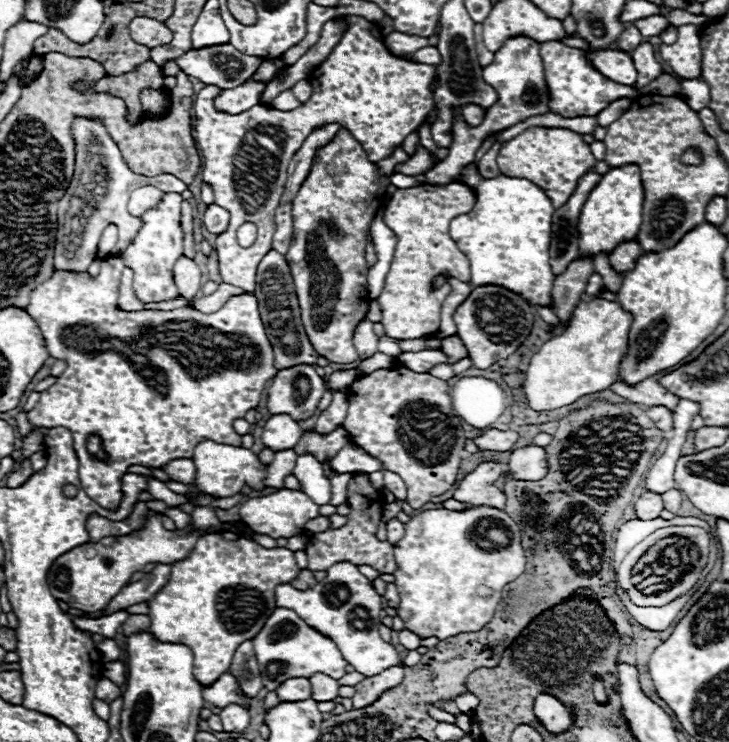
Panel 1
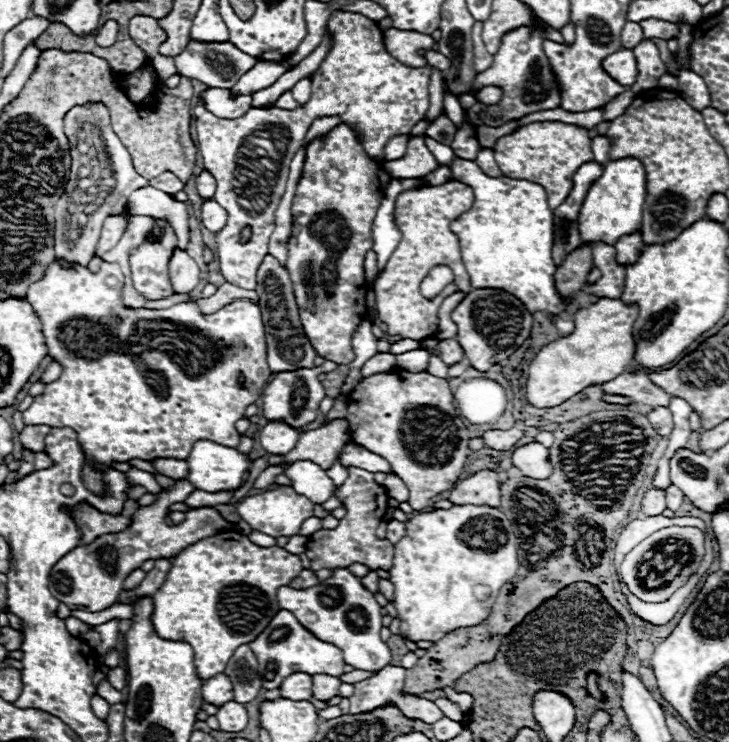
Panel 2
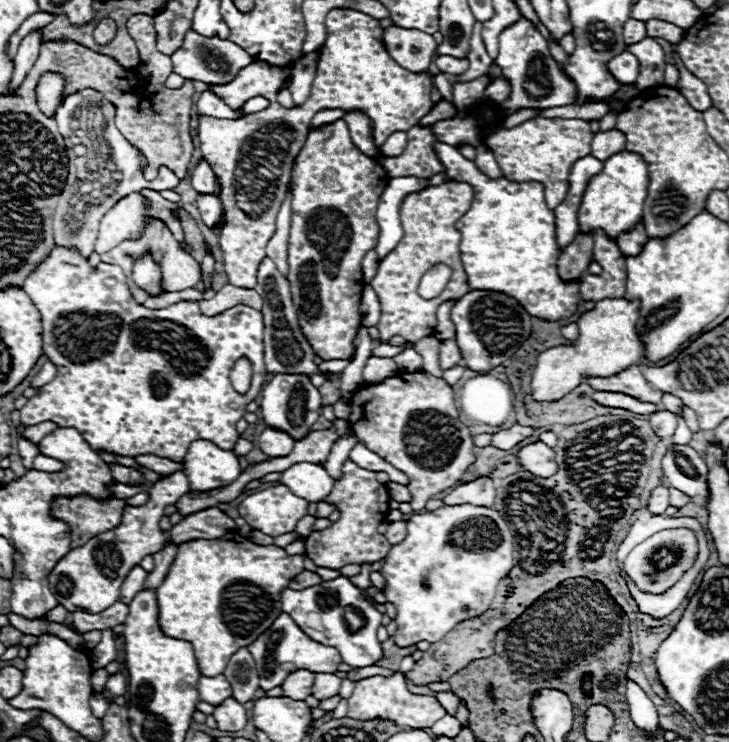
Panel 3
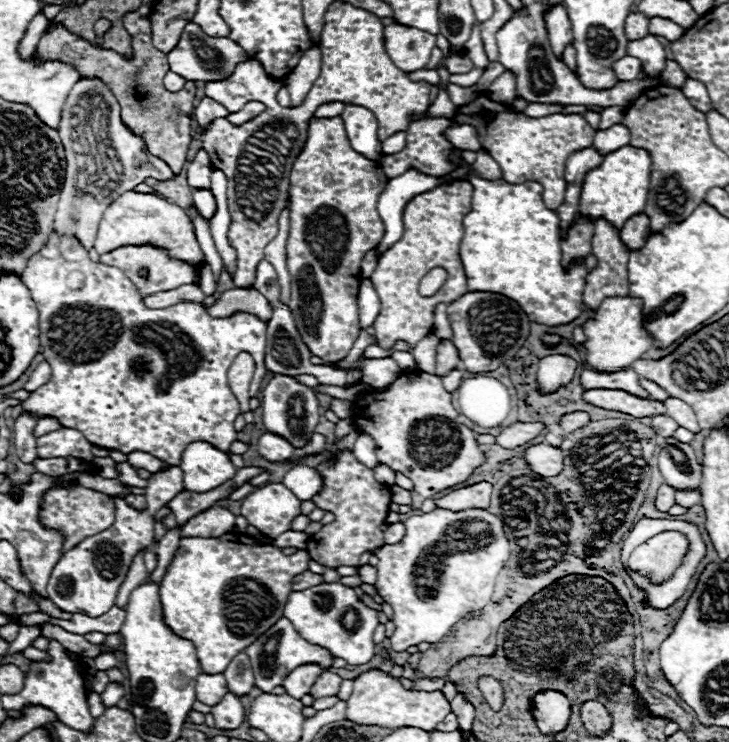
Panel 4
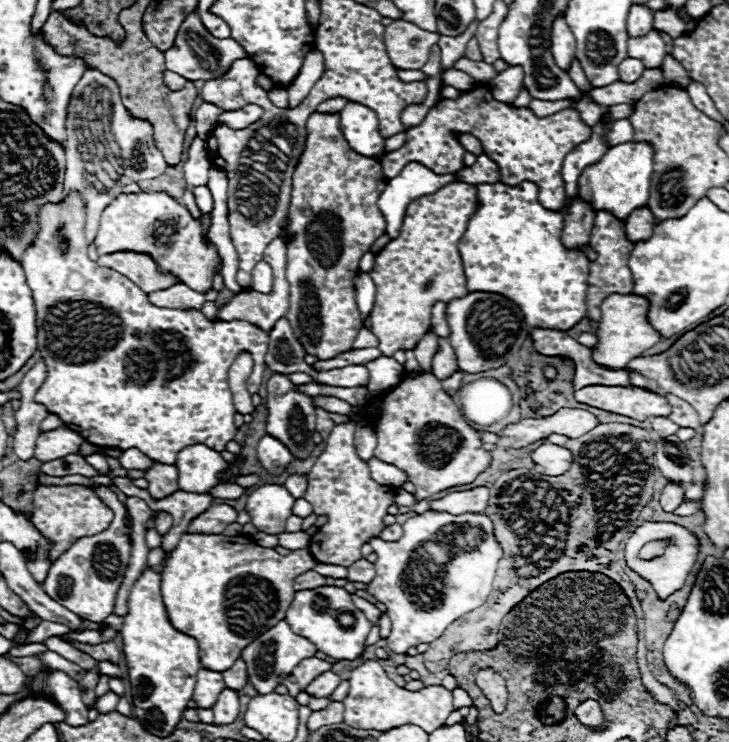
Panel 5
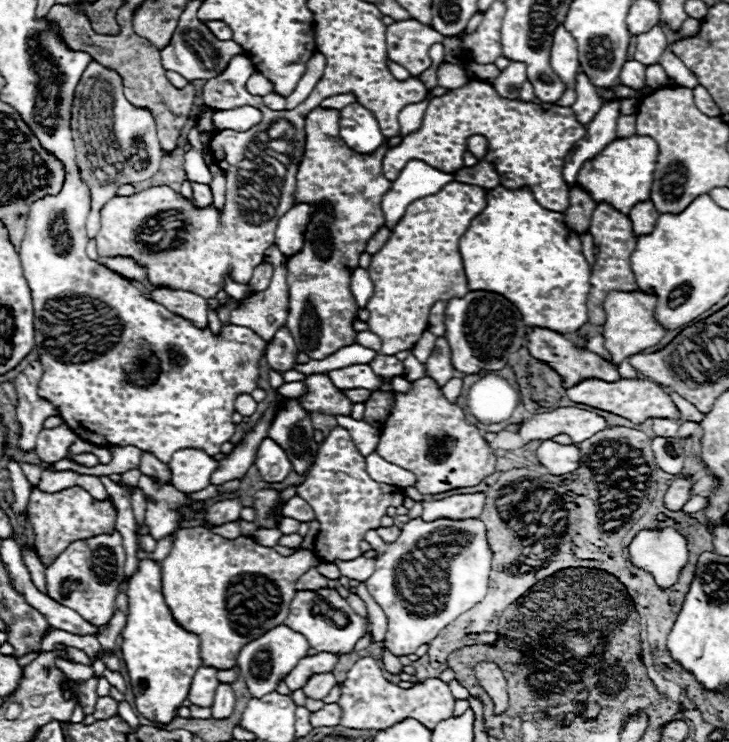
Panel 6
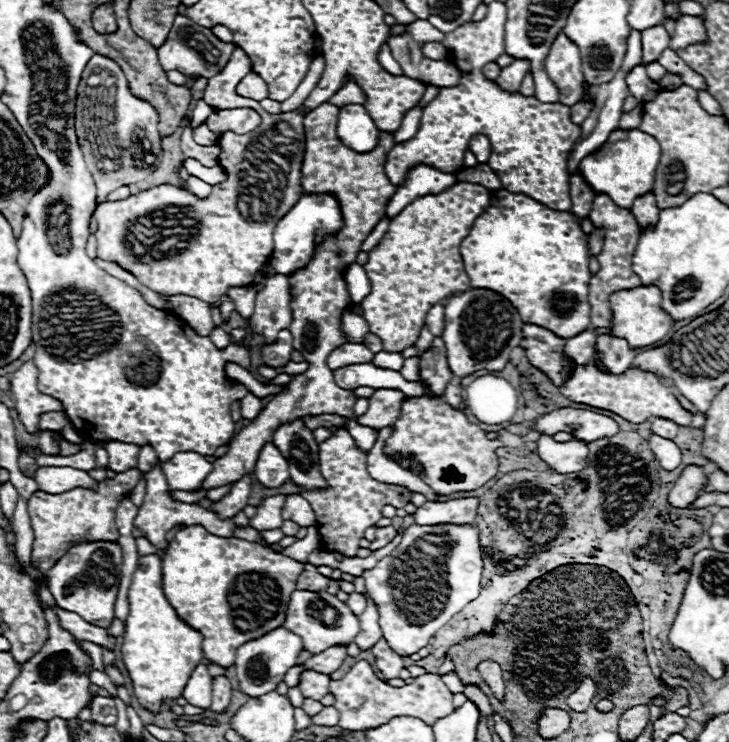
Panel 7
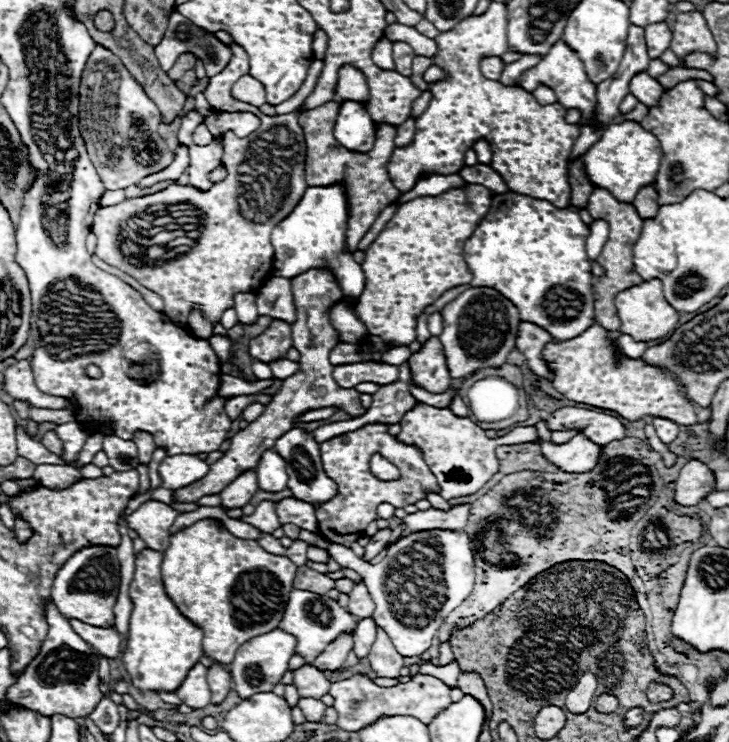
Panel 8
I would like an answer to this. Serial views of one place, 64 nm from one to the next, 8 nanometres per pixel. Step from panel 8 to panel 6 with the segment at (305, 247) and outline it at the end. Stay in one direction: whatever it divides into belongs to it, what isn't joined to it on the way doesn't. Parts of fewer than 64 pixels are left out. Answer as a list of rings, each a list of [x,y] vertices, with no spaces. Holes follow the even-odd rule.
[[[310,204],[294,206],[278,222],[278,228],[276,228],[276,244],[278,244],[278,248],[286,256],[292,256],[294,252],[298,252],[302,248],[304,228],[306,228],[306,222],[308,222],[308,216],[310,216],[312,210],[314,208]],[[356,268],[356,270],[352,272],[350,290],[352,290],[352,294],[354,294],[354,300],[356,300],[358,308],[366,308],[368,300],[370,300],[372,294],[374,294],[374,284],[372,284],[372,280],[370,280],[370,276],[368,276],[368,270]]]

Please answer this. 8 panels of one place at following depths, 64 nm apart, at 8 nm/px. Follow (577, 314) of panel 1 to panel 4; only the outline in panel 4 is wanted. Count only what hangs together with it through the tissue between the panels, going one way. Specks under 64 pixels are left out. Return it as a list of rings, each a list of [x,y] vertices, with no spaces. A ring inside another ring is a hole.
[[[606,298],[594,312],[594,316],[582,324],[582,330],[586,334],[586,340],[582,342],[582,346],[586,348],[586,366],[598,372],[618,372],[630,368],[632,362],[640,360],[640,356],[652,346],[652,336],[642,328],[640,298]],[[552,354],[552,356],[540,358],[538,374],[536,374],[540,392],[552,394],[558,388],[570,384],[578,366],[580,366],[578,360],[574,360],[570,356],[562,356],[562,354]]]

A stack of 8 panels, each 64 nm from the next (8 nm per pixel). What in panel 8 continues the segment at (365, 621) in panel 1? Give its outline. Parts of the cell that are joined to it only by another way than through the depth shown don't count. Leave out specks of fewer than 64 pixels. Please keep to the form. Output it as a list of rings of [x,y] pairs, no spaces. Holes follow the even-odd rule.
[[[292,590],[290,592],[290,600],[286,604],[286,610],[284,610],[284,618],[282,618],[278,628],[282,628],[284,632],[296,636],[296,640],[298,640],[296,654],[300,654],[308,662],[312,662],[342,632],[354,632],[356,630],[356,618],[348,610],[344,610],[336,600],[328,598],[326,594],[314,594],[314,592],[308,592],[308,590]],[[318,604],[320,604],[320,608],[328,608],[330,610],[330,622],[328,624],[322,624],[318,620],[318,614],[320,614]]]

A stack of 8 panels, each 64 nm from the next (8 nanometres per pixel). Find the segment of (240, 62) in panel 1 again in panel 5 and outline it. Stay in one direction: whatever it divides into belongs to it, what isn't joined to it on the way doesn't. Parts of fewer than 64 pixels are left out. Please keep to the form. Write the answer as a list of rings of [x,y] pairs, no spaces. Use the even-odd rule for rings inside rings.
[[[192,12],[190,16],[186,16],[186,20],[182,22],[180,30],[178,30],[178,38],[174,42],[174,46],[170,50],[164,52],[164,60],[166,60],[166,69],[184,76],[186,80],[214,80],[218,76],[224,76],[230,70],[230,64],[234,60],[244,58],[246,52],[240,44],[236,44],[232,38],[220,40],[210,36],[210,32],[202,26],[200,18],[196,12]]]

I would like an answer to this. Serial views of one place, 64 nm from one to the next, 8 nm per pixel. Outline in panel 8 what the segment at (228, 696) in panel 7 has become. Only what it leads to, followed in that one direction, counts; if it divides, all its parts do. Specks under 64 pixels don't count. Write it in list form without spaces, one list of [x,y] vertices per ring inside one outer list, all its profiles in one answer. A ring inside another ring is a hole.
[[[214,662],[214,666],[208,668],[208,680],[210,680],[212,704],[224,702],[224,698],[232,690],[232,676],[228,674],[228,670],[224,670],[218,662]]]

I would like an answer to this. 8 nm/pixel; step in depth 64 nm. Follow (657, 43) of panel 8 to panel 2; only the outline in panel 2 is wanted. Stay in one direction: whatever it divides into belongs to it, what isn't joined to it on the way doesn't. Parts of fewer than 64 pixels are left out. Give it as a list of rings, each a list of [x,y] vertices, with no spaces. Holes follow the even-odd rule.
[[[642,40],[632,52],[636,56],[636,64],[638,64],[640,72],[638,72],[636,82],[630,86],[630,90],[634,94],[640,94],[640,92],[656,86],[658,78],[662,74],[666,74],[666,66],[660,60],[660,52],[652,40]]]

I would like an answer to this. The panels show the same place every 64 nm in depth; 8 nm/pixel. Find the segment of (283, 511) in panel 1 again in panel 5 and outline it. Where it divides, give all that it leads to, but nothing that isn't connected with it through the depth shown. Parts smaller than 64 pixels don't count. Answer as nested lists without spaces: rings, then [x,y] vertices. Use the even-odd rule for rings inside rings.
[[[264,484],[256,488],[246,502],[246,512],[250,522],[266,534],[282,534],[286,528],[286,520],[292,516],[296,498],[284,486]]]

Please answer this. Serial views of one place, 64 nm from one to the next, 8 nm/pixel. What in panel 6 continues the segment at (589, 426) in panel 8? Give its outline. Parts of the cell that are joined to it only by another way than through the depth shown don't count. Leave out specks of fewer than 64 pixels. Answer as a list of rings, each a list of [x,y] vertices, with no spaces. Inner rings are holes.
[[[556,408],[552,412],[522,420],[518,434],[522,436],[524,444],[532,440],[548,440],[556,434],[568,434],[576,444],[590,438],[606,426],[608,424],[594,412],[580,408]]]

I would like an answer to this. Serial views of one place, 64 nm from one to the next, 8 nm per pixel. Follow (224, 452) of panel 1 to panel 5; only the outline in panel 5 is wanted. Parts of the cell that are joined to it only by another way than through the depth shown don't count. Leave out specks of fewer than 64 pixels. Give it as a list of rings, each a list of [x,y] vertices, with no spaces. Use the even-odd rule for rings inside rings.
[[[194,444],[178,452],[178,460],[174,466],[178,468],[180,490],[198,494],[204,494],[210,488],[222,484],[220,474],[230,468],[218,452],[206,448],[204,444]]]

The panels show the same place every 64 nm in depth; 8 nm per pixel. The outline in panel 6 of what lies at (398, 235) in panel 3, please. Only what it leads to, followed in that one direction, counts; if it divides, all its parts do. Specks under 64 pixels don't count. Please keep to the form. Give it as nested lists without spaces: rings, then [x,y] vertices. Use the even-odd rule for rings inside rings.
[[[410,160],[400,172],[400,176],[392,182],[390,192],[386,192],[386,196],[382,198],[386,228],[390,232],[394,230],[394,226],[404,216],[406,206],[410,202],[440,192],[452,180],[454,180],[452,174],[438,172],[436,168],[430,168],[428,164],[418,162],[418,160]]]

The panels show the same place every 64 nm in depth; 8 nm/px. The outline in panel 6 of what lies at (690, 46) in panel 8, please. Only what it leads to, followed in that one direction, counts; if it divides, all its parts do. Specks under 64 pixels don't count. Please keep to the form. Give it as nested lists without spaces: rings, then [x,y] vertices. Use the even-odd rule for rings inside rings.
[[[686,18],[684,24],[682,24],[682,28],[680,28],[680,32],[678,32],[678,38],[694,36],[694,34],[698,34],[698,30],[700,30],[700,20],[696,20],[696,18]]]

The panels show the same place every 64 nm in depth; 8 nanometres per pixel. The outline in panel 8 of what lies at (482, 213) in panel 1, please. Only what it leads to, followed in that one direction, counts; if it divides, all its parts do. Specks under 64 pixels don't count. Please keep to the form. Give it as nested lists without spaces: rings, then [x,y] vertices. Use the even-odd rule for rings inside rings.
[[[506,192],[506,194],[494,194],[492,196],[492,206],[488,210],[488,214],[482,218],[482,222],[478,224],[478,228],[474,230],[474,234],[466,240],[464,244],[464,260],[472,272],[472,282],[470,286],[488,286],[488,288],[494,288],[498,292],[502,292],[520,312],[520,320],[524,322],[532,322],[544,330],[548,330],[556,340],[570,340],[578,334],[582,334],[588,326],[594,324],[594,296],[590,292],[590,280],[592,280],[592,270],[590,270],[590,260],[588,260],[588,254],[586,254],[586,238],[588,238],[590,230],[584,226],[584,222],[580,220],[580,216],[572,210],[560,210],[560,208],[554,208],[550,202],[546,200],[536,200],[536,198],[530,198],[530,196],[522,196],[522,194],[514,194],[514,192]]]

